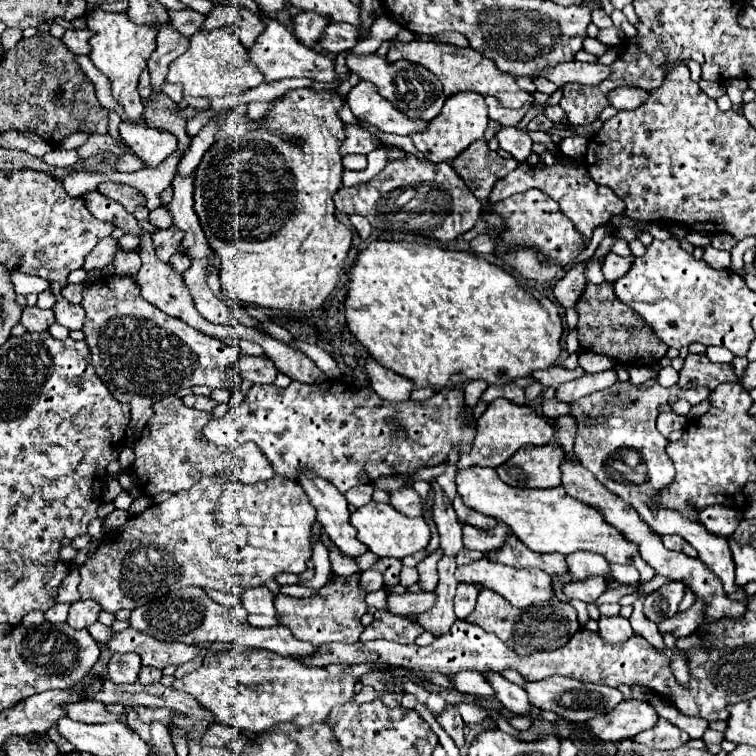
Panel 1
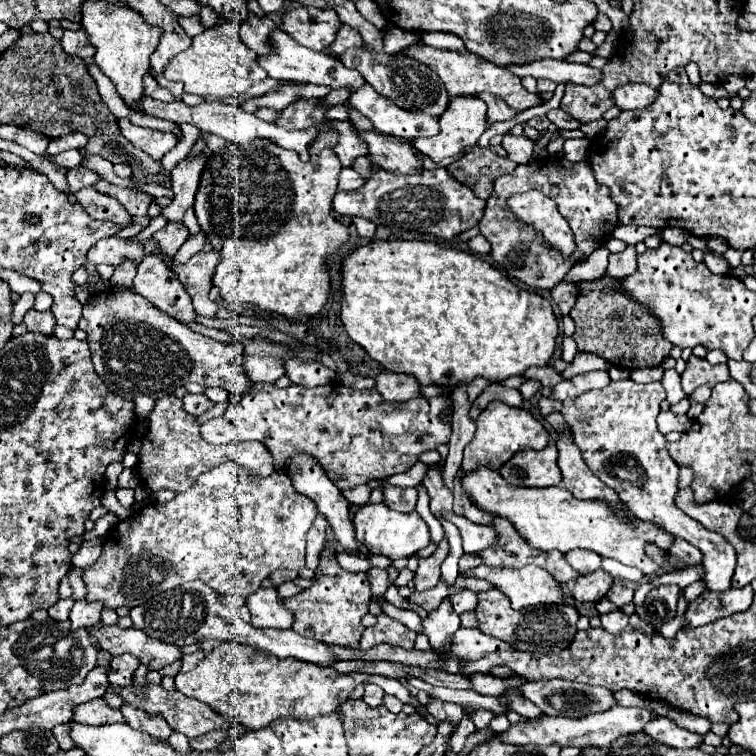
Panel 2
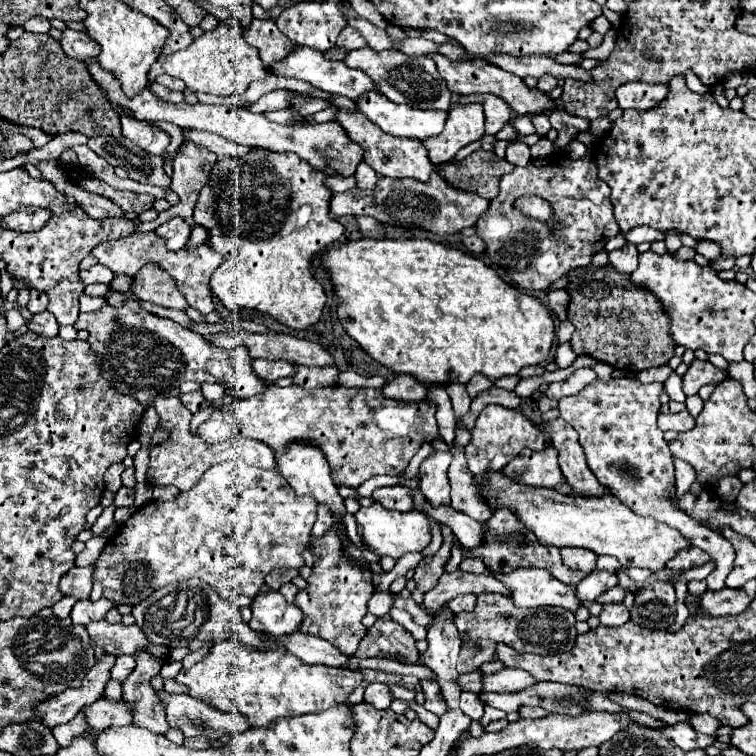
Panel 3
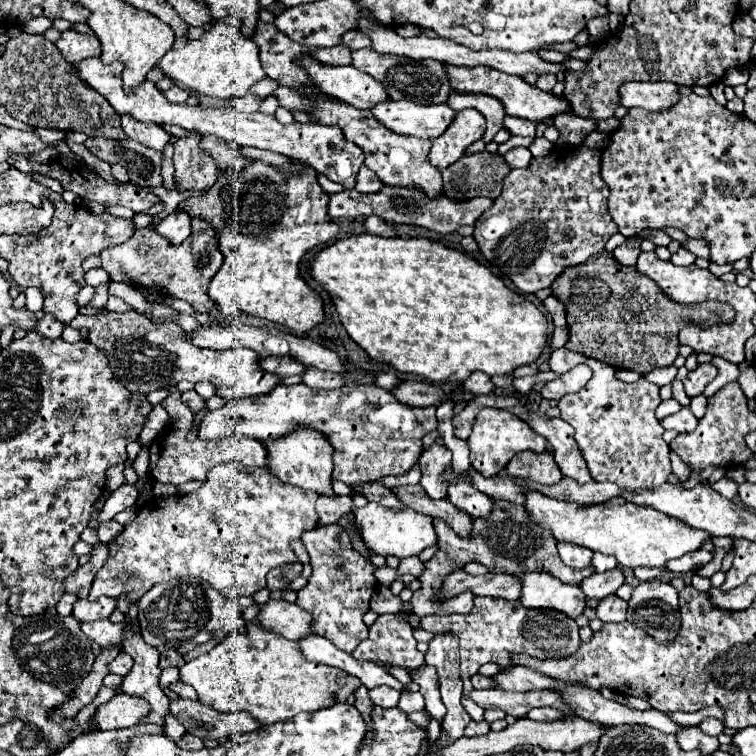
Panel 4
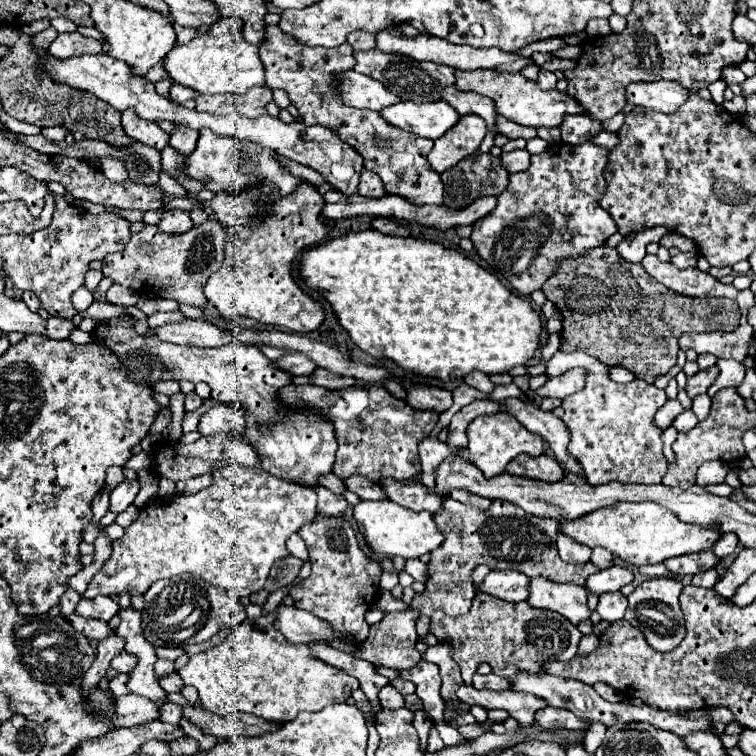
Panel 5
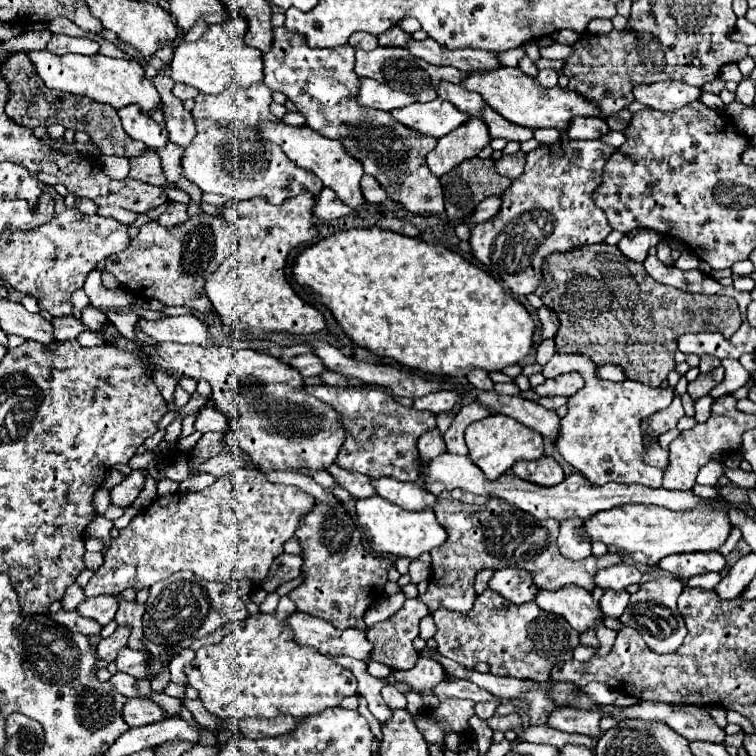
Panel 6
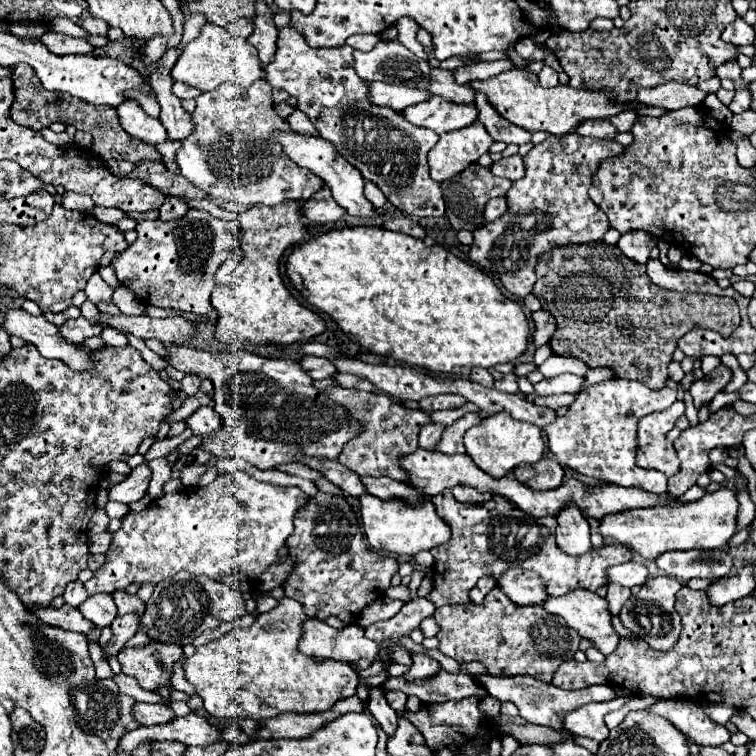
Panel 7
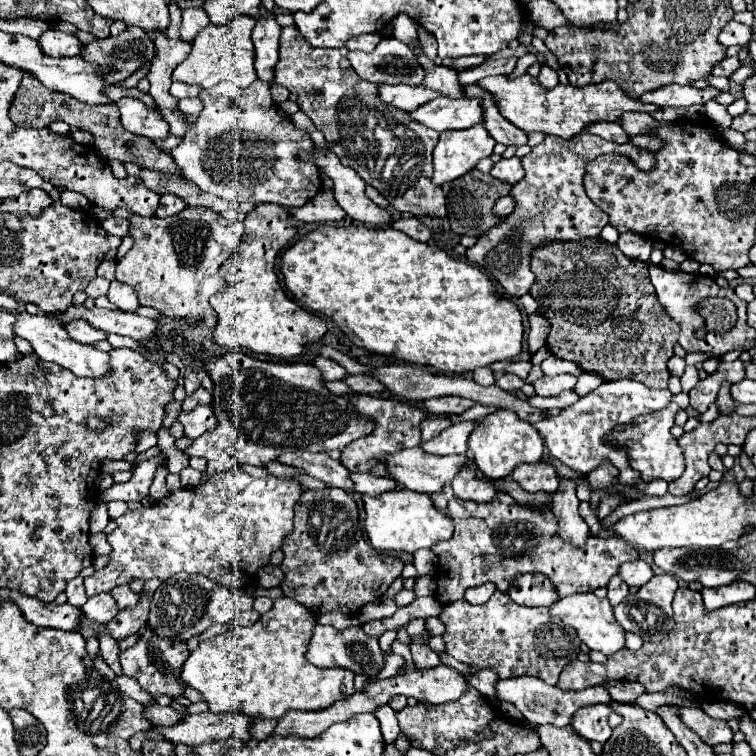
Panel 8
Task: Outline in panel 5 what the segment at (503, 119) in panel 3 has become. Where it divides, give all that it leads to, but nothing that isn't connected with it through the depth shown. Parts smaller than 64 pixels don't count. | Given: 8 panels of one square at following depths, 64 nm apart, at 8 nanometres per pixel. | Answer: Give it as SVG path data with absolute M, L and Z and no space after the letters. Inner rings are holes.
M446 86L442 92L442 98L460 114L478 114L486 120L488 124L488 134L484 136L484 142L480 146L480 152L488 152L494 144L494 136L496 136L496 106L492 104L492 100L488 100L488 96L476 94L476 92L460 92L456 90L456 86Z

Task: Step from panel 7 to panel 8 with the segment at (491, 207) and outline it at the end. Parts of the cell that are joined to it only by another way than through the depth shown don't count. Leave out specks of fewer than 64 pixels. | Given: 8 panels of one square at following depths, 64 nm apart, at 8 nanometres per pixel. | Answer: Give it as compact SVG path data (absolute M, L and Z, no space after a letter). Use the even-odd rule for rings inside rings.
M510 196L498 198L498 200L496 200L496 204L494 204L494 216L498 216L498 218L508 216L512 210L514 210L514 200L512 200Z

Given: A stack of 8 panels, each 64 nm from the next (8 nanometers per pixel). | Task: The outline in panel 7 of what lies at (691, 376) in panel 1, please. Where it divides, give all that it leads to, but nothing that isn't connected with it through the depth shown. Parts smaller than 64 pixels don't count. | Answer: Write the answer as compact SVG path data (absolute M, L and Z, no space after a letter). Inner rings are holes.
M720 364L720 366L718 366L714 372L710 372L708 376L692 382L692 386L690 386L690 396L694 398L694 406L700 408L702 404L710 402L710 400L726 386L726 382L730 380L730 376L732 376L732 372L730 372L724 364Z

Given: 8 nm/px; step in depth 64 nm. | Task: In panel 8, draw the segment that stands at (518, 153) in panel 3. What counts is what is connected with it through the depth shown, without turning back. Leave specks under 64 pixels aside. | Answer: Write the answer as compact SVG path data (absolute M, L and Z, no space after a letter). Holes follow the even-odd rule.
M512 156L512 158L508 158L508 160L502 158L500 162L496 162L494 168L490 170L490 174L492 174L494 178L506 180L506 182L510 182L510 184L516 184L516 182L524 176L524 168L522 168L522 164L520 164L520 158L518 158L518 156Z

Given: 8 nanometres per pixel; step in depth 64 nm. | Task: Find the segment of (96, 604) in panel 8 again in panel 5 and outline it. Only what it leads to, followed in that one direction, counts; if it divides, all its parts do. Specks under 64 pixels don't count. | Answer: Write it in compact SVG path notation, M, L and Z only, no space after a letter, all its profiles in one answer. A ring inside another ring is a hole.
M96 596L92 600L86 600L82 598L78 604L76 604L76 614L78 616L84 616L84 618L98 618L98 620L110 620L116 612L120 610L120 606L108 598L108 596Z

